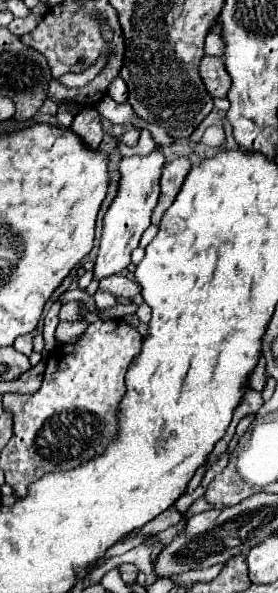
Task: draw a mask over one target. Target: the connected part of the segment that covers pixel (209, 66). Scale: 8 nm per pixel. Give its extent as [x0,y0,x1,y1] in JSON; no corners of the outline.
[200,55,232,97]

